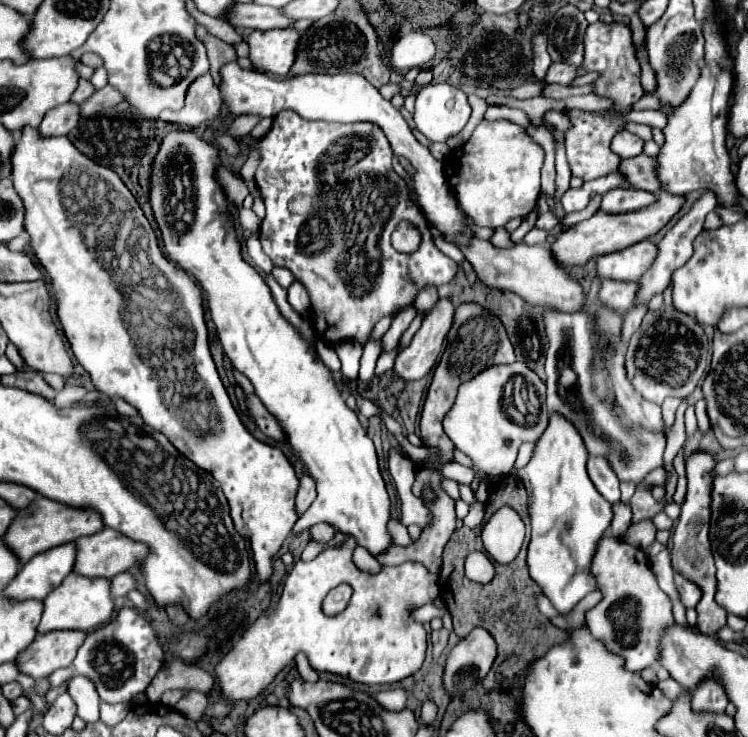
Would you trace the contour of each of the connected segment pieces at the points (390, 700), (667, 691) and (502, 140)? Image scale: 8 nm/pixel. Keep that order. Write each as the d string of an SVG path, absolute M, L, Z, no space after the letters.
M403 688L381 690L381 692L377 694L379 704L383 704L385 708L391 708L391 710L403 710L405 704L407 704L407 696L409 696L409 692L403 690Z
M671 678L669 680L663 680L663 682L659 682L657 684L657 688L669 698L669 700L673 700L675 696L679 696L679 692L683 692L683 688L677 684L677 682L673 682Z
M483 120L469 142L445 158L449 186L453 186L461 208L477 226L499 228L511 218L525 218L537 204L541 194L539 172L543 150L527 134L525 128L509 120Z

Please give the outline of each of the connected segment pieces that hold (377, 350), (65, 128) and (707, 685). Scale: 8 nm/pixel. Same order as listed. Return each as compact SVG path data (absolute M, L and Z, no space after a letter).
M369 340L363 348L363 356L361 356L361 370L359 370L359 378L361 380L371 380L375 374L375 362L383 352L383 344L381 340Z
M67 102L63 106L49 110L37 130L45 138L47 136L65 136L67 132L71 132L71 128L75 128L77 122L79 122L79 106Z
M707 676L697 684L697 688L693 692L693 704L695 704L695 708L725 712L729 698L725 694L725 688L719 684L717 676Z

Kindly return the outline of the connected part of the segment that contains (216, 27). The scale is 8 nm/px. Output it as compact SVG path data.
M199 12L197 16L193 16L197 22L201 22L203 26L207 26L209 28L209 32L213 34L213 36L219 36L221 40L227 40L229 44L235 44L235 42L241 42L241 36L235 32L235 28L231 26L231 24L227 24L225 20L219 20L219 18L209 18L209 16L205 16L203 12Z

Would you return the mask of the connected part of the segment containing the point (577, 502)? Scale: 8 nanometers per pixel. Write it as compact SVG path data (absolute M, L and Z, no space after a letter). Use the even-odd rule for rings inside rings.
M551 412L549 426L537 440L531 460L519 470L519 480L529 496L533 526L527 554L529 574L561 614L567 614L583 596L595 590L595 580L587 574L587 566L591 564L595 542L609 530L613 518L611 504L599 496L587 476L587 456L575 424Z

